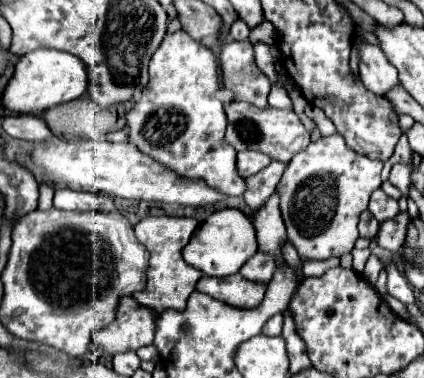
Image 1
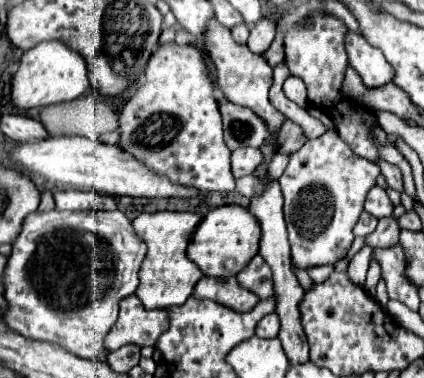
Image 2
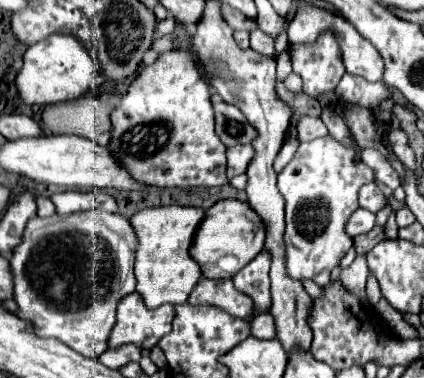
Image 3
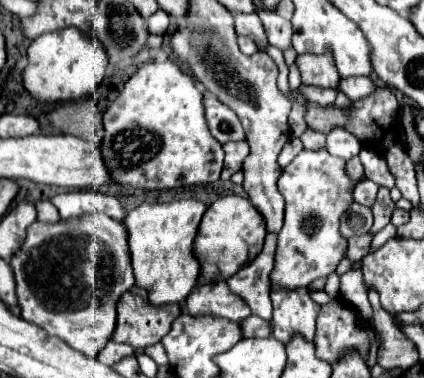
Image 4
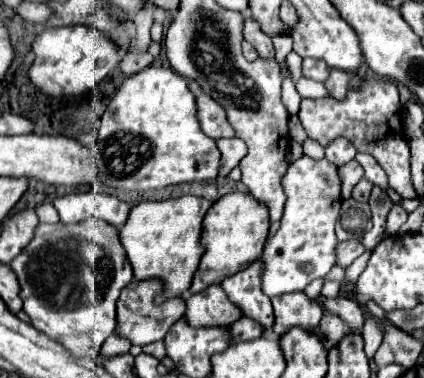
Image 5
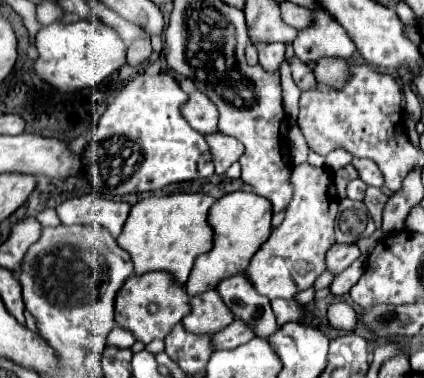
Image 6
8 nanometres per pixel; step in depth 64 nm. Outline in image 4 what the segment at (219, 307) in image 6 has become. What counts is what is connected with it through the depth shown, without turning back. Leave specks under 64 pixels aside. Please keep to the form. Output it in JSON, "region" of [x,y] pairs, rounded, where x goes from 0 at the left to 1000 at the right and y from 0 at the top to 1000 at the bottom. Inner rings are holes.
{"region":[[[505,746],[458,762],[439,788],[434,825],[462,841],[509,836],[552,852],[566,852],[580,836],[590,836],[590,815],[557,778],[538,767],[533,746]]]}

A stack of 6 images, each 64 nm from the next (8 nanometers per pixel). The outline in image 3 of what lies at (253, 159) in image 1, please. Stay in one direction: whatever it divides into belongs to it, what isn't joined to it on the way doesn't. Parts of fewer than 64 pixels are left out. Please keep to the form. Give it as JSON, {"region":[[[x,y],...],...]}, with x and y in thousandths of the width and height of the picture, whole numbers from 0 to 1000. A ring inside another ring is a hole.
{"region":[[[557,381],[547,392],[533,392],[533,418],[538,418],[533,466],[538,466],[538,476],[557,460],[580,455],[580,439],[594,413],[599,413],[599,397],[590,381]]]}

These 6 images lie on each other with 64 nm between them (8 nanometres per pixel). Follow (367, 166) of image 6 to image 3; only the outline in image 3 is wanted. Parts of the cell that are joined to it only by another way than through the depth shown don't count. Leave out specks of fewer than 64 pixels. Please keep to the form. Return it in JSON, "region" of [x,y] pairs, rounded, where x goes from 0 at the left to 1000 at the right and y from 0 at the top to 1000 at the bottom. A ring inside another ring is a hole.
{"region":[[[858,392],[849,402],[849,413],[854,413],[854,429],[868,434],[868,444],[877,444],[887,481],[906,481],[920,503],[934,503],[943,492],[943,471],[934,460],[934,450],[925,444],[925,434],[892,397]]]}

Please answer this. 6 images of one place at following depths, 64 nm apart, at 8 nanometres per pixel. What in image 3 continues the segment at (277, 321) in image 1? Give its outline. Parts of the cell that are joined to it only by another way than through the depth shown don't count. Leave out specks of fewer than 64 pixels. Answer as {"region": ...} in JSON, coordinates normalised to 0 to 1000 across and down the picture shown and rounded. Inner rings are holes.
{"region":[[[604,831],[590,847],[590,884],[599,894],[623,894],[637,899],[651,889],[651,868],[646,868],[646,841],[637,831]]]}

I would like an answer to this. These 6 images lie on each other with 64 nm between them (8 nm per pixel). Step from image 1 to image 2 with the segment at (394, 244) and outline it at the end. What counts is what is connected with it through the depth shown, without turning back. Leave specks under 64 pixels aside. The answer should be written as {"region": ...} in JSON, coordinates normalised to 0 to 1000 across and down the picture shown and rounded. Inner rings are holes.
{"region":[[[901,577],[887,608],[858,630],[858,640],[873,656],[910,656],[939,640],[939,619],[943,619],[943,598],[934,577]]]}

